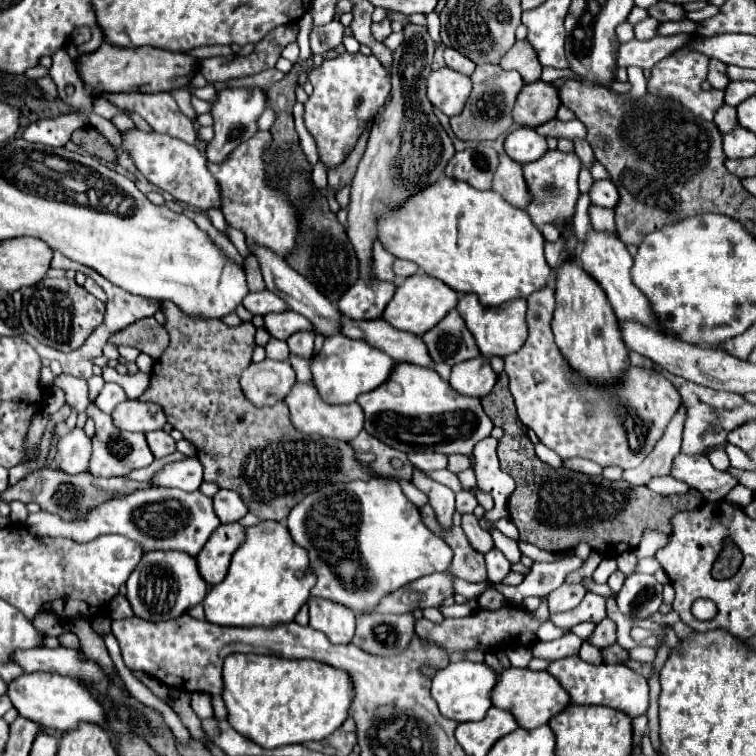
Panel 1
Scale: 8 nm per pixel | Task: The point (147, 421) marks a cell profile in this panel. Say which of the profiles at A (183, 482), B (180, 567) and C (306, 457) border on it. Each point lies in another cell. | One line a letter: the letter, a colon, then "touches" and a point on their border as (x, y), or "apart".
A: apart
B: apart
C: touches (157, 404)

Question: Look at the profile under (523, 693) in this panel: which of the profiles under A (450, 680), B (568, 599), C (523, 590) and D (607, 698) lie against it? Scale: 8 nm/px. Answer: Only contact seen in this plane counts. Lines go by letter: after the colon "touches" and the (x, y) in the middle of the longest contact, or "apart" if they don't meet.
A: touches (491, 691)
B: apart
C: apart
D: touches (559, 684)

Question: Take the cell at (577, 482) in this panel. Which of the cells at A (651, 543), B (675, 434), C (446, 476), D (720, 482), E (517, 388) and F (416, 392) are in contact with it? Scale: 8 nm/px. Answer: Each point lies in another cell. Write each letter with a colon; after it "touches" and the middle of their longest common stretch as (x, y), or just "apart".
A: touches (650, 529)
B: touches (633, 483)
C: apart
D: touches (699, 492)
E: touches (517, 413)
F: touches (491, 420)

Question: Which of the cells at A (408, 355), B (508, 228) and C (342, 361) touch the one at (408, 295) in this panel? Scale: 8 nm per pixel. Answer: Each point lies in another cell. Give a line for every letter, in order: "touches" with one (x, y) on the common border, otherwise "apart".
A: touches (400, 328)
B: touches (442, 281)
C: apart

